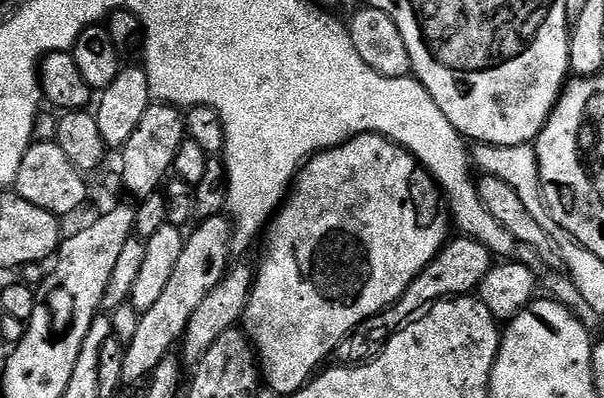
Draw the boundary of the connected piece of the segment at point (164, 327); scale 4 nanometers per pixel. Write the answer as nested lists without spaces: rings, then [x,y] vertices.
[[[222,216],[203,218],[190,232],[191,234],[188,234],[183,241],[180,260],[176,260],[176,268],[171,278],[168,279],[164,292],[160,292],[160,300],[156,300],[156,304],[145,307],[141,311],[136,336],[130,344],[125,345],[120,377],[126,382],[138,382],[141,378],[143,380],[150,378],[157,365],[171,353],[170,345],[173,342],[175,345],[185,334],[188,320],[192,320],[192,312],[200,308],[204,296],[208,296],[208,292],[212,292],[212,288],[220,284],[220,280],[227,272],[226,261],[231,261],[232,258],[230,252],[231,223]]]

